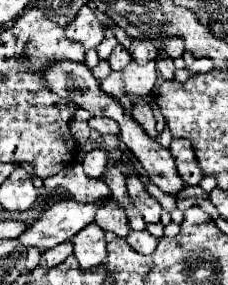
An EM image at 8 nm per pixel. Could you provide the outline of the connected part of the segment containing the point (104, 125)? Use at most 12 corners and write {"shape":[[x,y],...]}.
{"shape":[[93,116],[89,126],[99,134],[119,134],[111,118]]}

